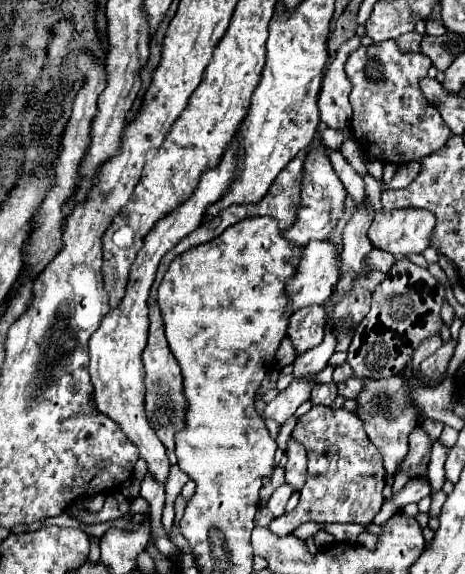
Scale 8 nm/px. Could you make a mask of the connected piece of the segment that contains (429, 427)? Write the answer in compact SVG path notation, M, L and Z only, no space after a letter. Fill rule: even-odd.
M426 419L422 422L422 426L426 430L427 434L429 435L432 444L439 439L442 430L444 428L444 424L438 421L433 421L430 419Z

